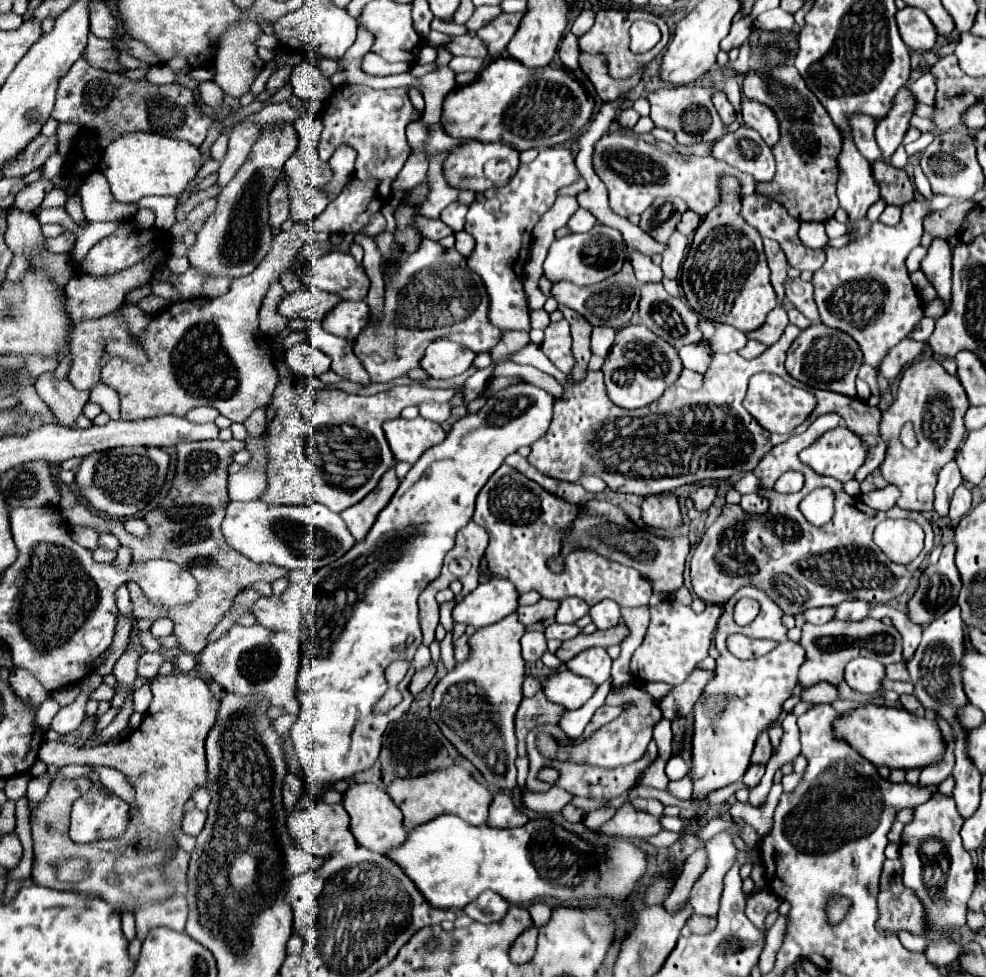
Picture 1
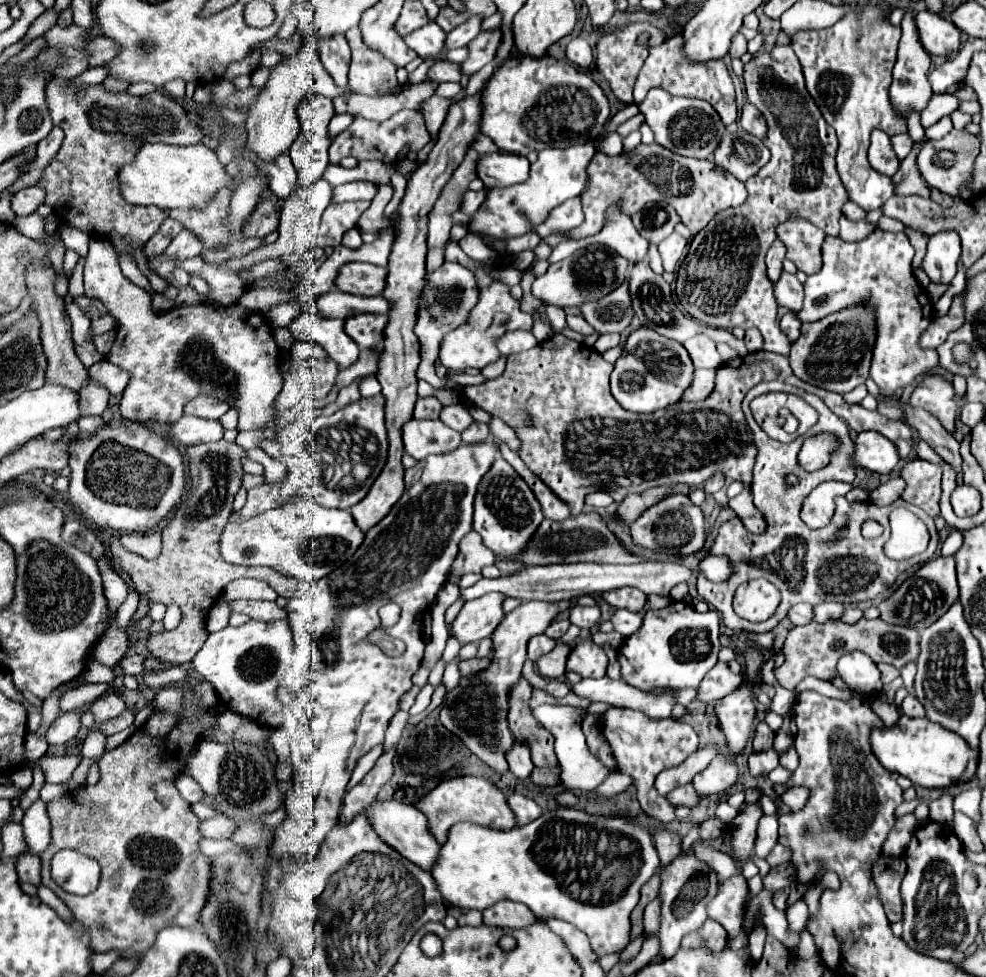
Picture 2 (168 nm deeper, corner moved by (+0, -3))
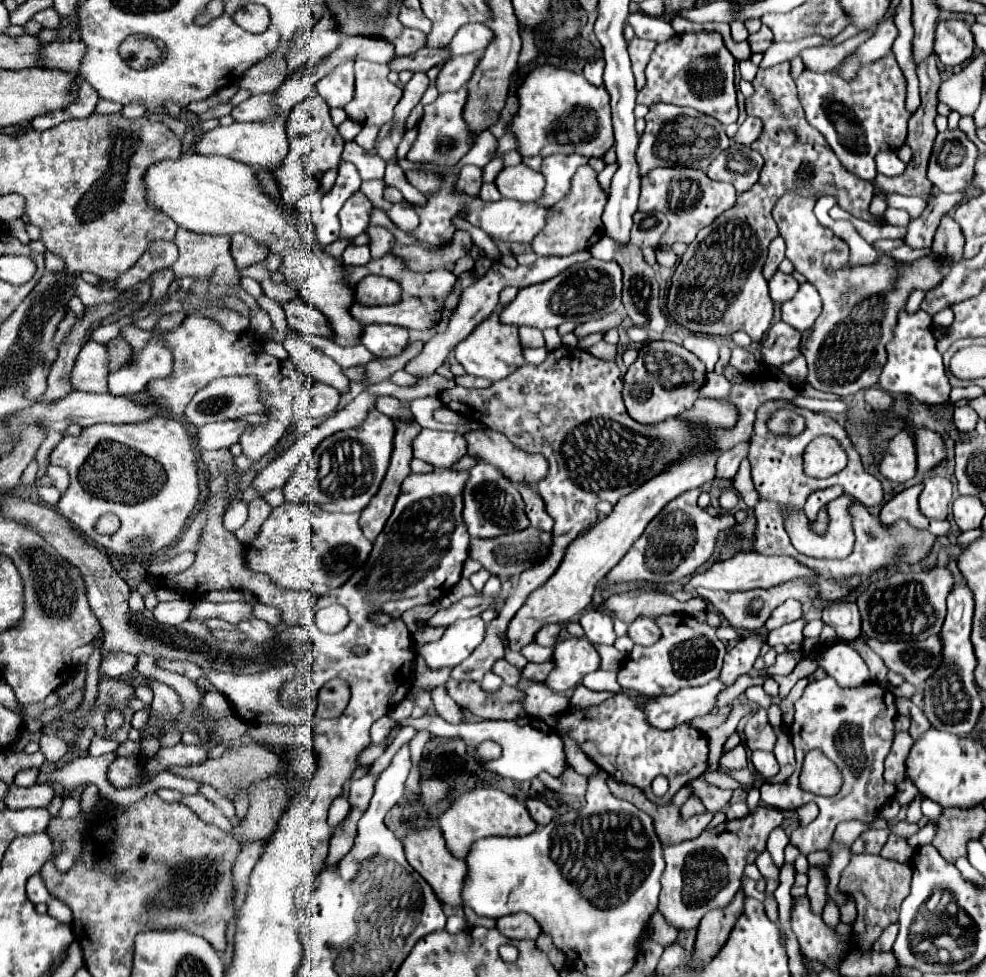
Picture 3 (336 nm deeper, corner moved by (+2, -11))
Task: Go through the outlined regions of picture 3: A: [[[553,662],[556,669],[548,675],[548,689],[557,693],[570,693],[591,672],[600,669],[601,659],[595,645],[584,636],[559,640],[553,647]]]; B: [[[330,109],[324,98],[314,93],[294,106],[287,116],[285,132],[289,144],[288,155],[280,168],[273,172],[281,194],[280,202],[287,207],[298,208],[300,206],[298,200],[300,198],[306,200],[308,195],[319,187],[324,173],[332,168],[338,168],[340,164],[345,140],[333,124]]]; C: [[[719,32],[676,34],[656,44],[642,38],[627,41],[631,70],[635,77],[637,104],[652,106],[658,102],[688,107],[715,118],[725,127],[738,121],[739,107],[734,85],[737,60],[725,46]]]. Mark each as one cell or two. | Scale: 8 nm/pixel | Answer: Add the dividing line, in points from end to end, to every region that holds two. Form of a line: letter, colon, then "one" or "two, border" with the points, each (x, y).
A: one
B: one
C: two, border (656, 44), (645, 65), (645, 82), (638, 91)

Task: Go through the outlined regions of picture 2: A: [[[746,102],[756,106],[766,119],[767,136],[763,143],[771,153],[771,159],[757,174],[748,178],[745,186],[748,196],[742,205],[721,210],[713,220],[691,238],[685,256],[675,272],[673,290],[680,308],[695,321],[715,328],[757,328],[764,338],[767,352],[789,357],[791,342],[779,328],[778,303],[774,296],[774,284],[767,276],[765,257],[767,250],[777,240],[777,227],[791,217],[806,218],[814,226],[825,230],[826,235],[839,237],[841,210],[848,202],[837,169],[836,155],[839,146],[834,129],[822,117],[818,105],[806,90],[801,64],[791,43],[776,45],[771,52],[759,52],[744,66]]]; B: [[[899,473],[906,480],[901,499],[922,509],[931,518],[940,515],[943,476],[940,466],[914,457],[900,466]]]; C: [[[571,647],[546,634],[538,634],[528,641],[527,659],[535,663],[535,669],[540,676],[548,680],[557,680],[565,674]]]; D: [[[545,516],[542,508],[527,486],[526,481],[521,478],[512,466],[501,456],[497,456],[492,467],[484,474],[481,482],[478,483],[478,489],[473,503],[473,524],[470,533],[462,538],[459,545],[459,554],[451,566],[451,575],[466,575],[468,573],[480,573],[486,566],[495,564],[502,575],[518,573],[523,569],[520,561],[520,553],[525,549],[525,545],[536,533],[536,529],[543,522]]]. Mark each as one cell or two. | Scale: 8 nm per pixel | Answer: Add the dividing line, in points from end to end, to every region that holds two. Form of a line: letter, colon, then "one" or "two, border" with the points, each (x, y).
A: one
B: one
C: two, border (557, 641), (553, 648), (548, 653), (544, 653), (535, 663)
D: two, border (473, 531), (478, 534), (481, 541), (493, 554), (495, 563)

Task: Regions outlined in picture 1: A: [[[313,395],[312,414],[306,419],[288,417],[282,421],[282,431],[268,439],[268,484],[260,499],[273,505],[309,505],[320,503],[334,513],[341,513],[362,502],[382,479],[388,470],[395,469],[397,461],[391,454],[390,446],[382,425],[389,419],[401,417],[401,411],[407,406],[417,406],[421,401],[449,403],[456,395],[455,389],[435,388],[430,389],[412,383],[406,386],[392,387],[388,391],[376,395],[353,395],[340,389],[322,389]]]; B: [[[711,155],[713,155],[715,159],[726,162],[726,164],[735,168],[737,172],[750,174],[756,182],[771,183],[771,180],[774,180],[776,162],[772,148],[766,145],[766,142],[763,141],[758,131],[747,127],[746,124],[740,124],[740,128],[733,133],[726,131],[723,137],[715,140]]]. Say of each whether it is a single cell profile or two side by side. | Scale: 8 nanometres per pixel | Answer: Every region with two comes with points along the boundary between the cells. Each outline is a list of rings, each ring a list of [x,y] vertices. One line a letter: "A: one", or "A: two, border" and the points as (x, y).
A: one
B: one

